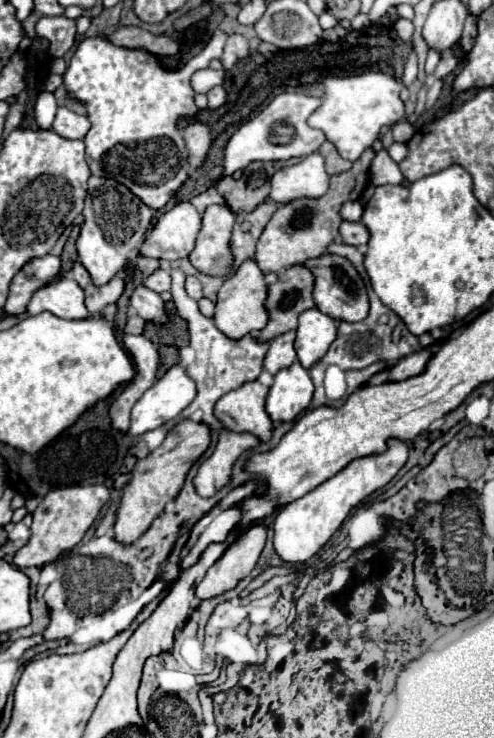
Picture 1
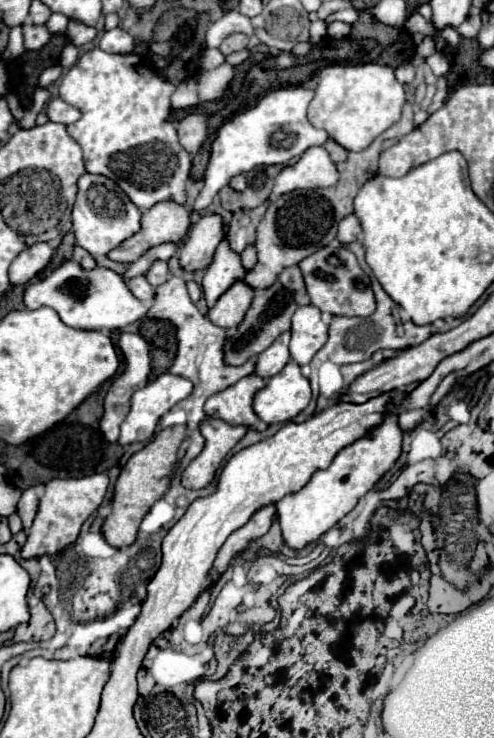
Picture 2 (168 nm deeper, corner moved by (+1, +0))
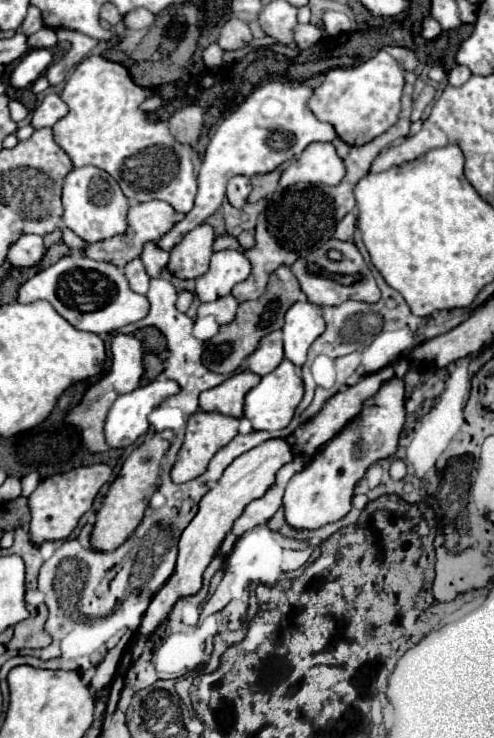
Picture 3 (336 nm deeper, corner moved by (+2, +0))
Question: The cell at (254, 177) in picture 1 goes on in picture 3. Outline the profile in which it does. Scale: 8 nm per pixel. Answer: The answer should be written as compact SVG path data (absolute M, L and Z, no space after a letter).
M277 167L275 171L271 171L271 173L267 173L267 175L255 175L255 177L251 177L253 191L251 191L251 195L249 195L249 201L259 201L259 199L263 199L265 195L273 193L273 191L277 189L277 185L279 185L281 173L283 173L283 167Z

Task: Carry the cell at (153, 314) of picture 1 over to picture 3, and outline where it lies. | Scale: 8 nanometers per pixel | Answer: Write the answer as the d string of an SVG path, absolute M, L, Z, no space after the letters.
M133 259L125 265L125 275L127 275L127 281L135 293L141 293L141 295L147 293L151 277L145 273L145 267L139 259Z

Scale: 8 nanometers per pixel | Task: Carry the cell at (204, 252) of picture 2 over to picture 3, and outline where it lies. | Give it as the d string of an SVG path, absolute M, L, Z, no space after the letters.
M199 225L189 231L171 251L167 271L177 279L197 279L209 269L215 233L211 225Z

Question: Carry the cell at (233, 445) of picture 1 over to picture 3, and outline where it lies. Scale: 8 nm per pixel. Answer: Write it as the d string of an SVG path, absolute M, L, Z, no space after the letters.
M207 411L193 413L193 417L189 417L189 421L187 421L183 447L179 449L177 461L171 469L173 483L185 483L185 481L199 477L207 469L211 457L237 435L237 427L239 427L239 419L223 415L223 413L207 413Z

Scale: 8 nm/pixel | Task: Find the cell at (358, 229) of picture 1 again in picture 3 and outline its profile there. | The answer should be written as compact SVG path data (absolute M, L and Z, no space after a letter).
M351 211L351 213L347 213L341 221L339 221L339 225L337 225L337 231L335 231L335 237L337 239L351 239L353 237L353 231L355 231L355 223L357 223L357 215L355 215L355 211Z

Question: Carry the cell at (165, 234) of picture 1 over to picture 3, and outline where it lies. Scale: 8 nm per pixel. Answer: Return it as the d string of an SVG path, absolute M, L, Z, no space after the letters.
M165 201L135 203L129 207L129 213L127 213L125 235L123 237L121 235L109 237L109 239L97 241L97 243L87 243L83 249L83 255L89 259L95 259L95 261L107 261L107 263L113 263L117 267L125 267L129 261L139 257L139 253L147 241L159 241L173 227L173 215L175 215L175 209Z

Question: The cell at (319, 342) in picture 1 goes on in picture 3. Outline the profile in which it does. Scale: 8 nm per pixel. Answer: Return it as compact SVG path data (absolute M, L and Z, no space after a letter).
M305 301L295 303L287 315L283 325L283 351L285 359L293 361L297 367L301 367L307 359L309 345L325 331L325 321L321 317L321 311Z

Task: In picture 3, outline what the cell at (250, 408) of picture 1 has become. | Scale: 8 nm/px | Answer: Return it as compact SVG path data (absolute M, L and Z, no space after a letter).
M241 371L231 375L221 385L207 389L199 397L199 407L203 411L219 411L231 417L243 417L243 399L249 389L253 389L261 381L259 375L251 371Z

